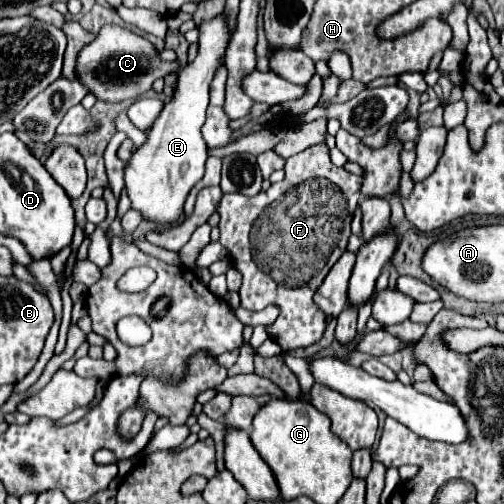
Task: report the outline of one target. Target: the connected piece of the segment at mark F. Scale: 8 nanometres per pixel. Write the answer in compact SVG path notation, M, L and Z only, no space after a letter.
M319 143L287 159L285 179L281 183L273 183L267 191L261 191L255 197L245 197L241 193L227 193L217 205L217 211L221 215L219 243L229 249L235 267L239 261L239 271L243 273L243 285L239 289L241 307L247 311L261 311L269 303L281 307L277 323L265 327L269 339L281 347L281 353L289 353L299 347L305 349L317 343L325 333L327 315L315 305L313 295L317 287L323 283L329 269L347 249L353 211L361 197L359 189L361 189L361 175L347 173L343 167L333 165L329 159L329 147L325 143Z

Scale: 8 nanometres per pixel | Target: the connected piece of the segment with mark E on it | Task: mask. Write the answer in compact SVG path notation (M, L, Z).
M225 15L211 19L211 23L201 23L199 29L201 29L201 39L199 39L197 59L179 71L179 83L173 99L165 103L161 115L157 117L151 131L147 133L147 143L135 151L135 155L129 159L129 167L125 169L125 185L129 191L131 207L139 209L143 219L153 221L157 227L169 227L179 221L187 193L203 177L203 171L205 171L207 145L205 145L205 139L201 139L201 127L205 123L205 109L209 105L209 79L213 79L213 71L217 69L217 63L225 55L223 51L229 45L229 31L225 29Z

